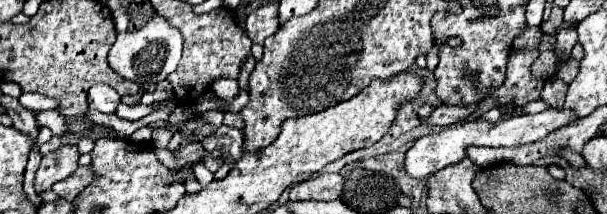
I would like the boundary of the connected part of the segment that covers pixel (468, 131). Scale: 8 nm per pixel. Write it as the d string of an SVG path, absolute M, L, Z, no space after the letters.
M546 109L542 113L536 115L510 115L506 121L500 121L496 125L484 121L470 121L462 127L450 127L446 131L440 133L428 133L422 135L420 139L416 139L412 143L412 147L406 151L404 155L404 165L410 177L422 179L426 175L432 175L436 171L440 171L442 167L448 167L452 163L458 163L460 159L466 157L466 147L470 145L486 145L486 147L518 147L518 145L526 145L526 143L534 143L540 141L542 137L546 137L550 131L568 125L574 119L574 111L566 111L566 109Z

